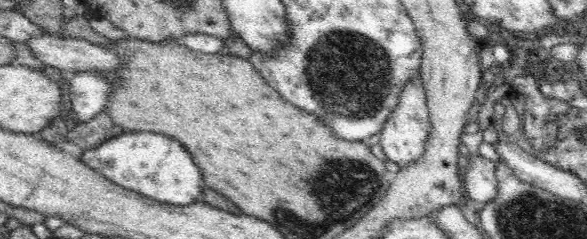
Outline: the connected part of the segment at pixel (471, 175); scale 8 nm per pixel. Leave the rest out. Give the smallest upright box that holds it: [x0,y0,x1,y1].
[463,154,498,204]

